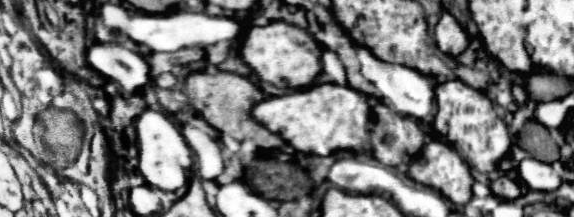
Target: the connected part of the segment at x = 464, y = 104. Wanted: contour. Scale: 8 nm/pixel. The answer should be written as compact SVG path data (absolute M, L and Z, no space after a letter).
M454 79L440 83L436 87L438 113L434 119L434 129L446 137L446 141L460 153L460 157L480 173L490 173L496 169L498 161L508 153L512 139L506 123L496 115L492 101L476 89L470 89L466 83Z

